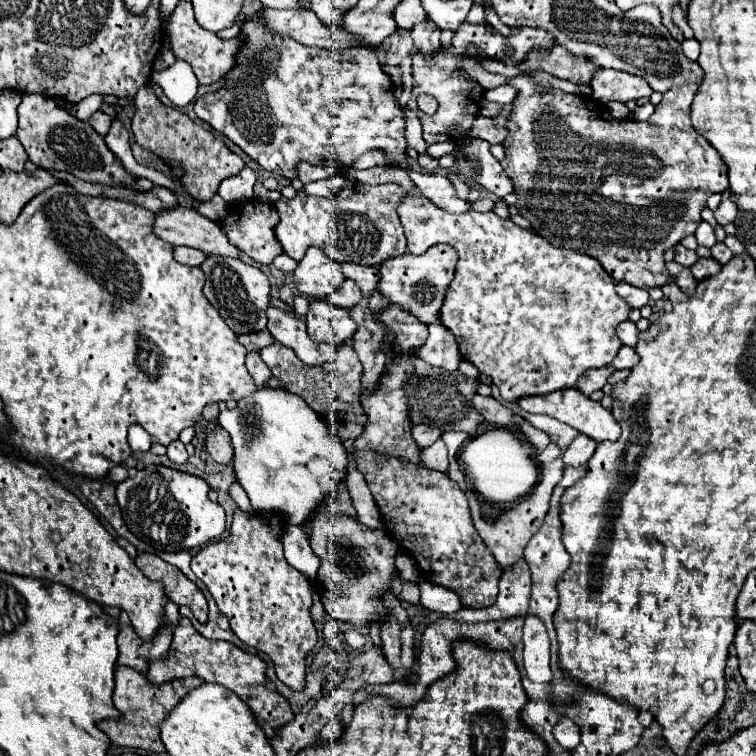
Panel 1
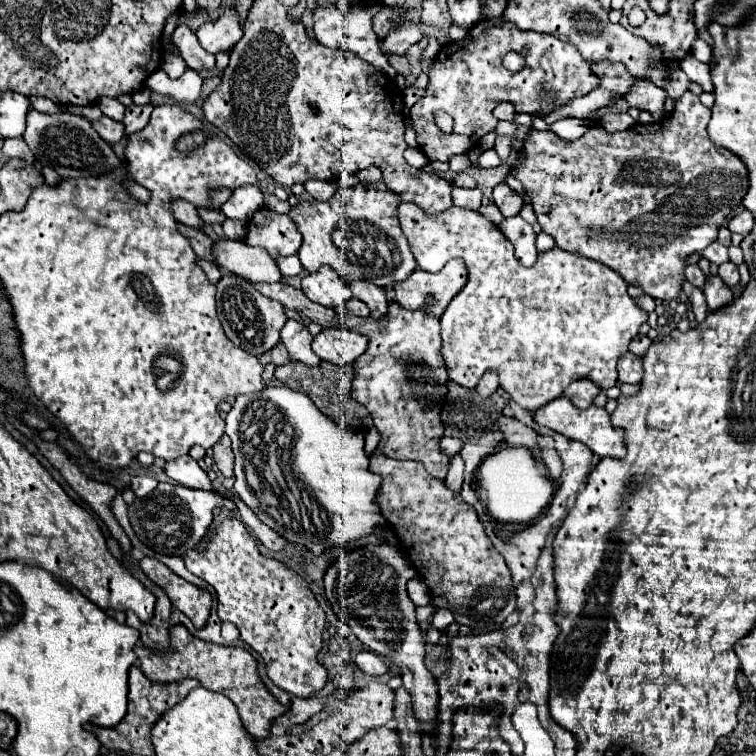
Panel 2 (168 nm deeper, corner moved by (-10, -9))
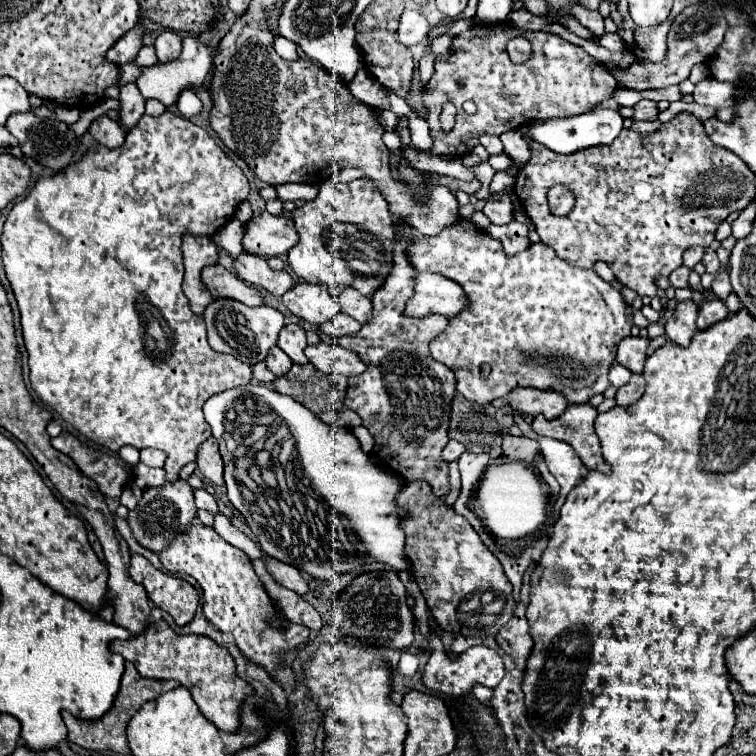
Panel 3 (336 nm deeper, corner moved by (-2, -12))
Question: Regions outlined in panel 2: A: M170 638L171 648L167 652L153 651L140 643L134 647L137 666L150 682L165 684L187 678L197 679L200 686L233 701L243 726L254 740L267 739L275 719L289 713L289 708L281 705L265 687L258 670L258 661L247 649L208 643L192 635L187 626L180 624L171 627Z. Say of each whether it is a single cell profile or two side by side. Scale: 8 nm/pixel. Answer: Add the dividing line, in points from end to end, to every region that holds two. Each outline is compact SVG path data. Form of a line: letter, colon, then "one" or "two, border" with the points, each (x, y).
A: one

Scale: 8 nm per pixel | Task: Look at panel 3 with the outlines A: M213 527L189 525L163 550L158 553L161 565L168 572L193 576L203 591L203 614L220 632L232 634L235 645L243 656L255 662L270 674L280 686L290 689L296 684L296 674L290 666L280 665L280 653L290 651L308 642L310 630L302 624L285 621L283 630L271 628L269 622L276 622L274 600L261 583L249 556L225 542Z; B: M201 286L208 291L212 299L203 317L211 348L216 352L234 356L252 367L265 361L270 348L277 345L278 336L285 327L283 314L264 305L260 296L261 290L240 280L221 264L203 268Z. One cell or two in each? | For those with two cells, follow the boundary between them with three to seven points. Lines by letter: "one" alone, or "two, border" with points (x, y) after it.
A: one
B: two, border (212, 300), (230, 298), (249, 306), (263, 305)

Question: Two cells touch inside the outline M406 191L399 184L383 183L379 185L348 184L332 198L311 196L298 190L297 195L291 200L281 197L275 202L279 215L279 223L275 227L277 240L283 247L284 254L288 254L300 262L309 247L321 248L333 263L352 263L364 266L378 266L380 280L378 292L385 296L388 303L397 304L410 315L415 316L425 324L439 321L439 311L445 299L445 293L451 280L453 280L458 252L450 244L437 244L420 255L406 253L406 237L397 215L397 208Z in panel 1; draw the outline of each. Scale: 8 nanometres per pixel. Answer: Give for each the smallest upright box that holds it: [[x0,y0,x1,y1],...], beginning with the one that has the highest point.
[[275,184,406,266],[378,244,458,324]]

